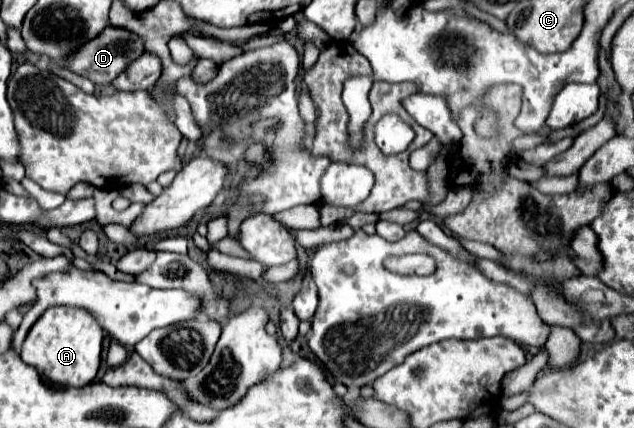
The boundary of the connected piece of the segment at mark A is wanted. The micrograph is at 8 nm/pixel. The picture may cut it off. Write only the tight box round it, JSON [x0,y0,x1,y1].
[20,306,104,388]

